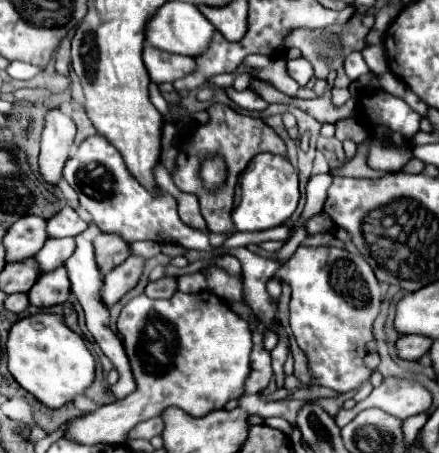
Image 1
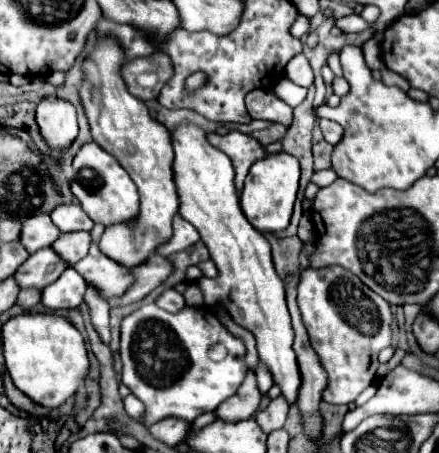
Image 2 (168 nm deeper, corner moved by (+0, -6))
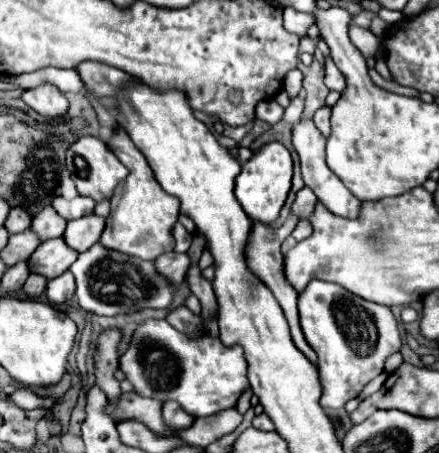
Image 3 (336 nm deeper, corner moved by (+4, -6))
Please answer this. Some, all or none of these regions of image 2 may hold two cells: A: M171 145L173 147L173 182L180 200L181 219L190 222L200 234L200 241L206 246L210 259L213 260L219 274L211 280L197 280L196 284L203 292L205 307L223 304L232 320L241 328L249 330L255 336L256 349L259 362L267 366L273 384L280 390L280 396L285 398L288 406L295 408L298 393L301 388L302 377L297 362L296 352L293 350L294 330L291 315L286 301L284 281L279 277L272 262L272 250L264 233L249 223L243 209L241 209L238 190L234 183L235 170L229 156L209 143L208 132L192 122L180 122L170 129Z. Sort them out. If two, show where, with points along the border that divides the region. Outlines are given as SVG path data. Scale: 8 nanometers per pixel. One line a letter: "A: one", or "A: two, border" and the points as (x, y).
A: one

